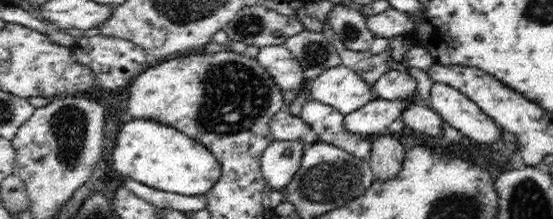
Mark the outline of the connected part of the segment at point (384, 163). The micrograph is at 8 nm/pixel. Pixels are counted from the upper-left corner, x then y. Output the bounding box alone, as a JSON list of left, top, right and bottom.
[367,133,407,179]

